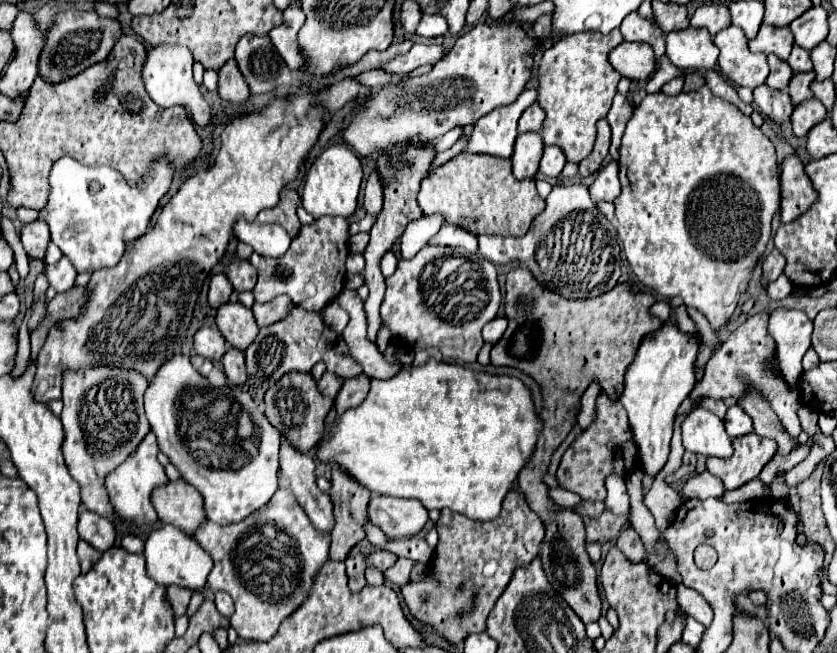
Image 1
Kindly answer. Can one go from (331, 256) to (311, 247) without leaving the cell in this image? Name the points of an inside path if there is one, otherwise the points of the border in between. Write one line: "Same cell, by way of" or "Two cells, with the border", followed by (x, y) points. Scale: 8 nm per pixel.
Same cell, by way of (332, 257), (315, 259)

